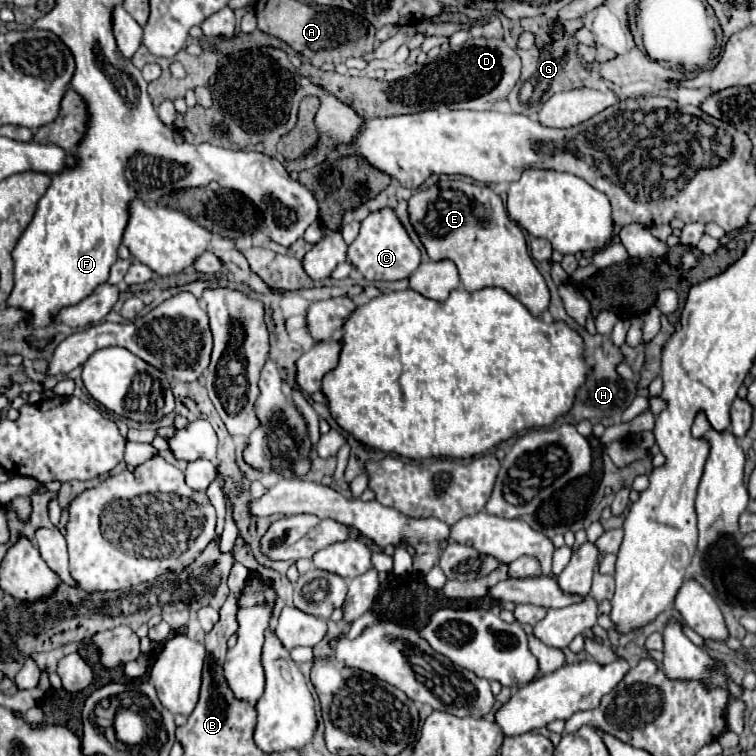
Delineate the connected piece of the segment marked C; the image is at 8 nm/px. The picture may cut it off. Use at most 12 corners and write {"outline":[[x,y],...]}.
{"outline":[[393,208],[371,212],[349,246],[367,280],[403,280],[421,250]]}

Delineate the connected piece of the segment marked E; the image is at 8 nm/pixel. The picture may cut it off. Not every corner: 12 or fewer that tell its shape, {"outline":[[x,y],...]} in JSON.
{"outline":[[489,186],[411,196],[431,260],[467,292],[499,286],[533,316],[551,294]]}

